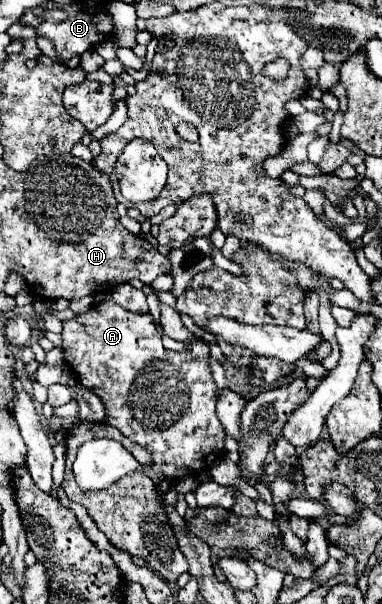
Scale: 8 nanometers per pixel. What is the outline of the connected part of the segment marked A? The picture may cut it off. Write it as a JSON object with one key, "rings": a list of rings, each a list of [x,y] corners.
{"rings":[[[104,300],[100,304],[94,304],[86,314],[80,314],[72,320],[64,320],[64,330],[62,330],[62,350],[64,350],[64,360],[66,364],[74,370],[78,382],[82,386],[88,386],[88,388],[94,388],[96,394],[100,396],[100,400],[104,402],[106,410],[108,410],[108,424],[110,426],[116,426],[126,438],[130,438],[132,442],[140,444],[142,448],[146,448],[154,458],[152,458],[152,464],[144,464],[142,466],[142,472],[152,476],[154,482],[156,482],[156,474],[164,474],[168,478],[182,478],[182,476],[190,476],[190,474],[196,474],[196,472],[202,472],[202,470],[208,470],[214,460],[218,460],[222,454],[224,454],[224,428],[220,424],[220,420],[216,418],[216,384],[212,380],[212,374],[210,374],[210,366],[208,366],[208,344],[204,340],[194,340],[188,348],[188,352],[170,352],[162,346],[162,340],[160,340],[160,332],[154,328],[154,318],[150,314],[132,314],[128,310],[124,310],[122,306],[118,306],[114,300]]]}

